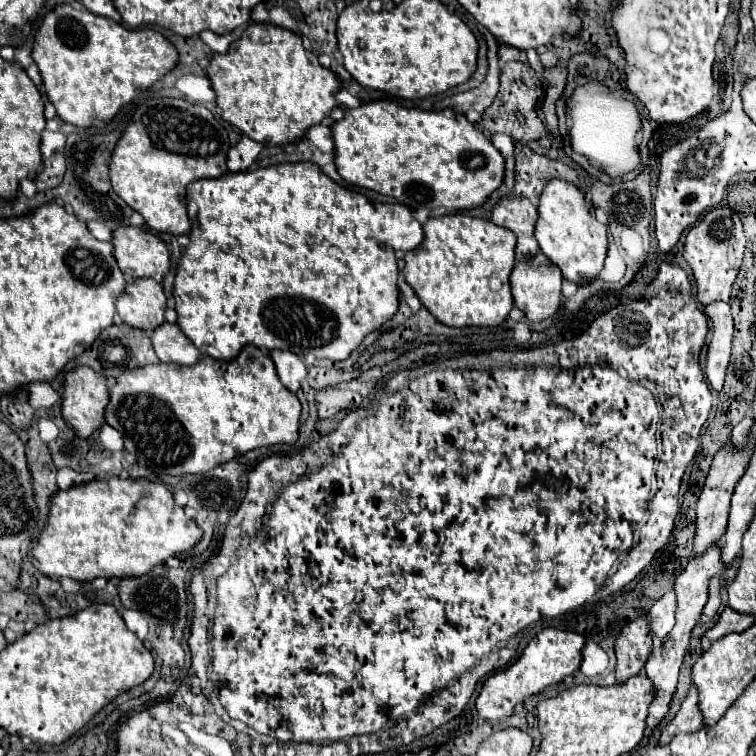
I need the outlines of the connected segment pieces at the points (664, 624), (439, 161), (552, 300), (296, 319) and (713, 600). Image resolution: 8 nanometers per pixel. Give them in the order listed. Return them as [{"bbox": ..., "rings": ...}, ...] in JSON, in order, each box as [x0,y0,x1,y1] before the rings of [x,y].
[{"bbox":[647,592,677,646],"rings":[[[667,592],[665,596],[661,596],[649,610],[647,620],[651,624],[653,630],[653,646],[661,646],[661,642],[665,640],[665,634],[673,628],[675,624],[675,608],[677,608],[677,596],[675,592]]]},{"bbox":[331,100,505,212],"rings":[[[393,100],[367,102],[345,110],[345,116],[331,124],[331,134],[335,144],[335,166],[345,182],[391,196],[411,210],[421,206],[431,212],[441,208],[465,210],[481,206],[491,192],[499,188],[505,172],[503,156],[491,144],[487,134],[475,128],[475,124],[471,124],[463,114],[455,114],[451,108],[427,112],[401,106]]]},{"bbox":[511,252,563,322],"rings":[[[541,252],[525,262],[515,262],[511,272],[511,294],[515,300],[515,306],[525,312],[525,316],[533,322],[541,322],[549,316],[553,316],[561,306],[561,280],[563,274],[559,266],[549,262]]]},{"bbox":[173,162,399,362],"rings":[[[293,162],[293,164],[275,164],[267,168],[247,170],[247,172],[227,172],[221,178],[205,178],[195,180],[187,186],[187,202],[195,204],[197,218],[189,230],[189,246],[179,258],[175,282],[173,282],[173,298],[177,312],[179,330],[197,346],[197,350],[205,356],[217,360],[233,360],[243,346],[253,344],[259,350],[289,350],[299,356],[311,354],[313,358],[327,358],[333,362],[347,360],[353,350],[361,344],[361,340],[377,330],[383,322],[387,322],[399,308],[399,268],[395,252],[383,244],[383,218],[381,210],[390,203],[373,203],[363,194],[347,190],[333,182],[329,176],[321,172],[321,168],[313,162]]]},{"bbox":[701,578,721,622],"rings":[[[711,578],[711,582],[709,582],[709,600],[707,600],[705,608],[703,608],[701,622],[711,622],[711,620],[715,620],[715,614],[717,614],[717,610],[719,610],[719,606],[721,606],[719,588],[721,588],[719,578]]]}]

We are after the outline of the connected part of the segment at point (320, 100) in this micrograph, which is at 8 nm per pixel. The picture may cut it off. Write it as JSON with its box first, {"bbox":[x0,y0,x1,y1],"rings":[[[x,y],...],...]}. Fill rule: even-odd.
{"bbox":[205,22,341,146],"rings":[[[269,22],[249,24],[245,32],[231,42],[225,54],[211,54],[205,72],[217,96],[217,106],[223,110],[223,120],[235,124],[245,136],[261,144],[283,146],[303,138],[311,126],[323,122],[329,116],[329,112],[337,106],[333,94],[341,88],[335,74],[323,68],[313,52],[305,50],[299,34]]]}

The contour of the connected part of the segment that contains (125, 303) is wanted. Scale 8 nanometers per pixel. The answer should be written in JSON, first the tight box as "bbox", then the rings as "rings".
{"bbox":[115,278,167,332],"rings":[[[135,278],[133,282],[127,282],[125,292],[115,304],[117,314],[125,324],[145,332],[151,332],[157,328],[157,324],[165,322],[165,306],[167,298],[155,278]]]}

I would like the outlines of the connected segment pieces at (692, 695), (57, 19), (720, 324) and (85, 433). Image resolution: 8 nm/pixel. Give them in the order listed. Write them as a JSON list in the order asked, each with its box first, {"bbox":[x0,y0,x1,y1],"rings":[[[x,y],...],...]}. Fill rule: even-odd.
[{"bbox":[667,686,703,736],"rings":[[[691,686],[687,698],[681,704],[681,710],[677,712],[677,716],[671,720],[671,724],[667,726],[669,734],[675,736],[679,732],[693,732],[699,730],[703,726],[703,714],[699,710],[699,696],[697,696],[697,688]]]},{"bbox":[31,4,179,128],"rings":[[[57,4],[53,10],[49,10],[41,18],[31,56],[39,66],[39,74],[43,78],[47,98],[55,106],[57,116],[63,122],[69,122],[81,128],[91,126],[93,120],[109,122],[123,104],[129,104],[153,82],[163,78],[177,64],[177,58],[179,58],[175,46],[157,30],[127,28],[125,24],[97,16],[85,8],[77,10],[69,4]]]},{"bbox":[705,302,733,390],"rings":[[[713,302],[705,306],[705,316],[711,320],[711,342],[707,352],[707,380],[713,390],[723,388],[725,370],[731,356],[731,342],[733,342],[733,318],[731,306],[727,302]]]},{"bbox":[61,366,109,438],"rings":[[[77,366],[65,374],[61,416],[79,438],[89,438],[103,426],[103,412],[109,402],[107,384],[89,366]]]}]

